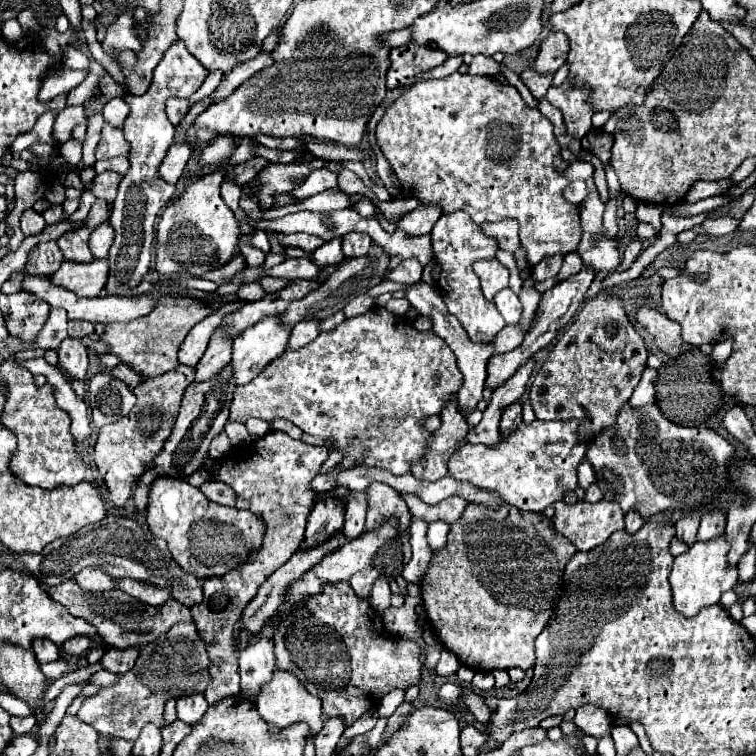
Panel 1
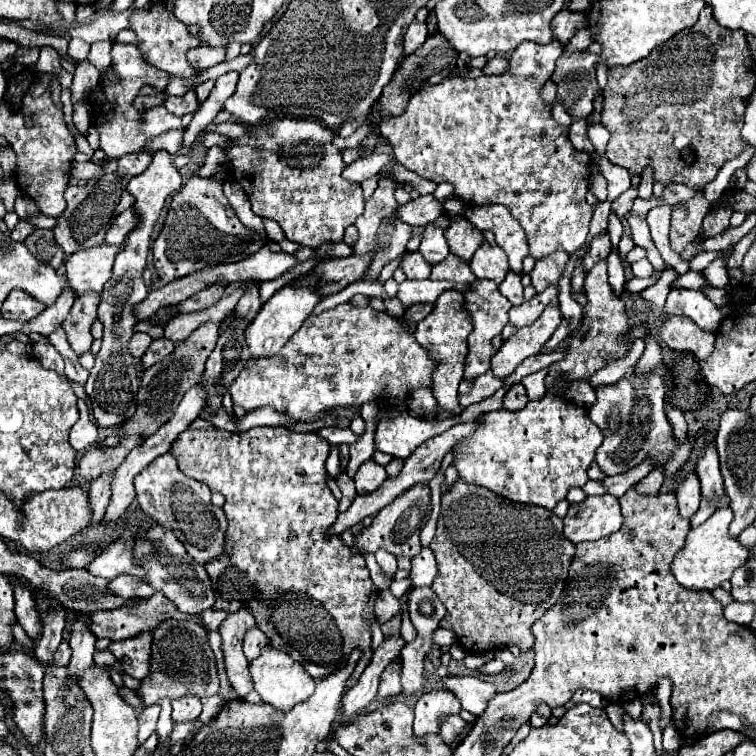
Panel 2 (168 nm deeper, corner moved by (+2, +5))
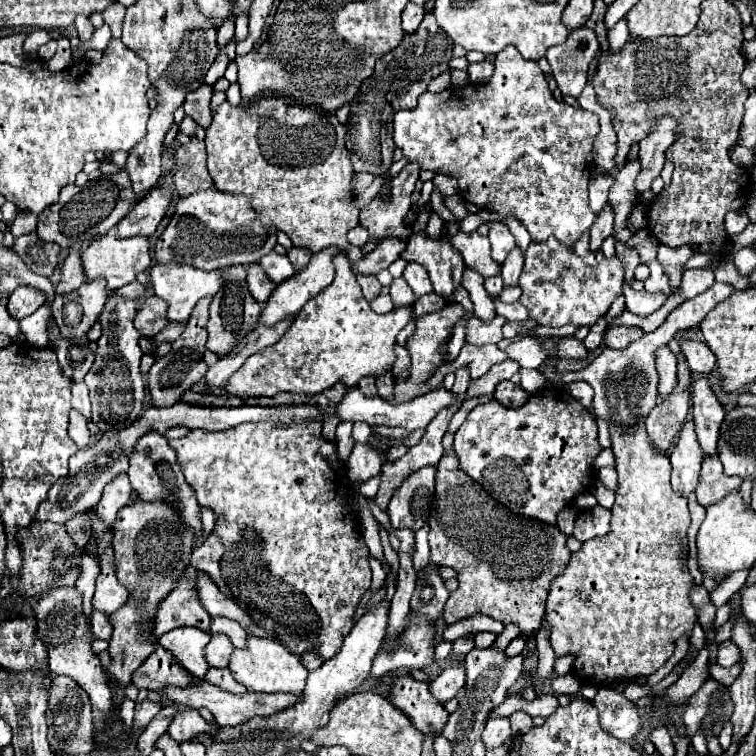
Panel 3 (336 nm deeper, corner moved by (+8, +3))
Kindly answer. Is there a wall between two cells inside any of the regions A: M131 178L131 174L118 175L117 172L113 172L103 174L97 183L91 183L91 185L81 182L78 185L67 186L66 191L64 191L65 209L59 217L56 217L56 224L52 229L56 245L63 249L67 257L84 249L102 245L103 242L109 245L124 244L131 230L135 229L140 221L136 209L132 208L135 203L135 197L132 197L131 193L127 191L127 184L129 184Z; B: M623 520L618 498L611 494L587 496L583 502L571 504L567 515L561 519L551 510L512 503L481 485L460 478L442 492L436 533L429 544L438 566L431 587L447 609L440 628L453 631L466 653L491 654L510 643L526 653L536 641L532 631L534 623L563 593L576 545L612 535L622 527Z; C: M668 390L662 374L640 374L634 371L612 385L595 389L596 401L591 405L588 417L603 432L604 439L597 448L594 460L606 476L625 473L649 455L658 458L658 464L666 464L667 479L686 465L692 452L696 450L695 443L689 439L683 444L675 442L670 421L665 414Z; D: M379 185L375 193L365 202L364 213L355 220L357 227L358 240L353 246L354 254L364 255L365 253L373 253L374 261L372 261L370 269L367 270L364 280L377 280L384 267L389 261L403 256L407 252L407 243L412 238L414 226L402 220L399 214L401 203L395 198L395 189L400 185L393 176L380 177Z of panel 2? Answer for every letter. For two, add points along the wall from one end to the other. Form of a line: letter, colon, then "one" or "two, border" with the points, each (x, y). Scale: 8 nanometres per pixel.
A: two, border (131, 208), (124, 210), (108, 226), (104, 241)
B: two, border (563, 519), (562, 532), (575, 546)
C: one
D: one

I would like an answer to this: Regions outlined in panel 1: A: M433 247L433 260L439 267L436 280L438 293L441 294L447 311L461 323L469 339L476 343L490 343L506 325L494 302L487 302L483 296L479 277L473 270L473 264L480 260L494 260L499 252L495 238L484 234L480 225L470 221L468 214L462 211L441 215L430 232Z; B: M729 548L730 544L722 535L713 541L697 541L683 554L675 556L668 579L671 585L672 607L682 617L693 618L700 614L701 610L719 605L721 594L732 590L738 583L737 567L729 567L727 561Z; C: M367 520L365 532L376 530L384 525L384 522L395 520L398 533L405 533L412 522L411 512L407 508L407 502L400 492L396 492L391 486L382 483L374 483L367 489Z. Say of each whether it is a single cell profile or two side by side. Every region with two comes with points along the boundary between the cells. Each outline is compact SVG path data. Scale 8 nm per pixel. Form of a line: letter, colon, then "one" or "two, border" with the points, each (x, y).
A: one
B: one
C: one

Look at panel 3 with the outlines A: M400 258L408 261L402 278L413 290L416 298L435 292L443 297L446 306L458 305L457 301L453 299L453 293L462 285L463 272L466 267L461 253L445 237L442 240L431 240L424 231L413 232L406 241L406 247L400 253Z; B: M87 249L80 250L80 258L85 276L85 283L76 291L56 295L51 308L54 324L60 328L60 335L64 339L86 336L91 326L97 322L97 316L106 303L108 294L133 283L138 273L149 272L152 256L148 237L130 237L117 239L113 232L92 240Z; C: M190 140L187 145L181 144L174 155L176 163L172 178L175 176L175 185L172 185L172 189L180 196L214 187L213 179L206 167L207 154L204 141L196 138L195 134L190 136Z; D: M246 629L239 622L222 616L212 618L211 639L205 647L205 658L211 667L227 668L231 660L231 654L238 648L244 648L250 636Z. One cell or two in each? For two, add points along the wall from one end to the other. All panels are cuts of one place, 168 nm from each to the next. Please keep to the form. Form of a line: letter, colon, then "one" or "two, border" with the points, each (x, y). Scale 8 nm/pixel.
A: two, border (408, 262), (418, 262), (427, 271), (433, 291)
B: two, border (86, 282), (102, 278), (109, 292)
C: one
D: two, border (211, 633), (213, 631), (220, 631), (236, 647)

